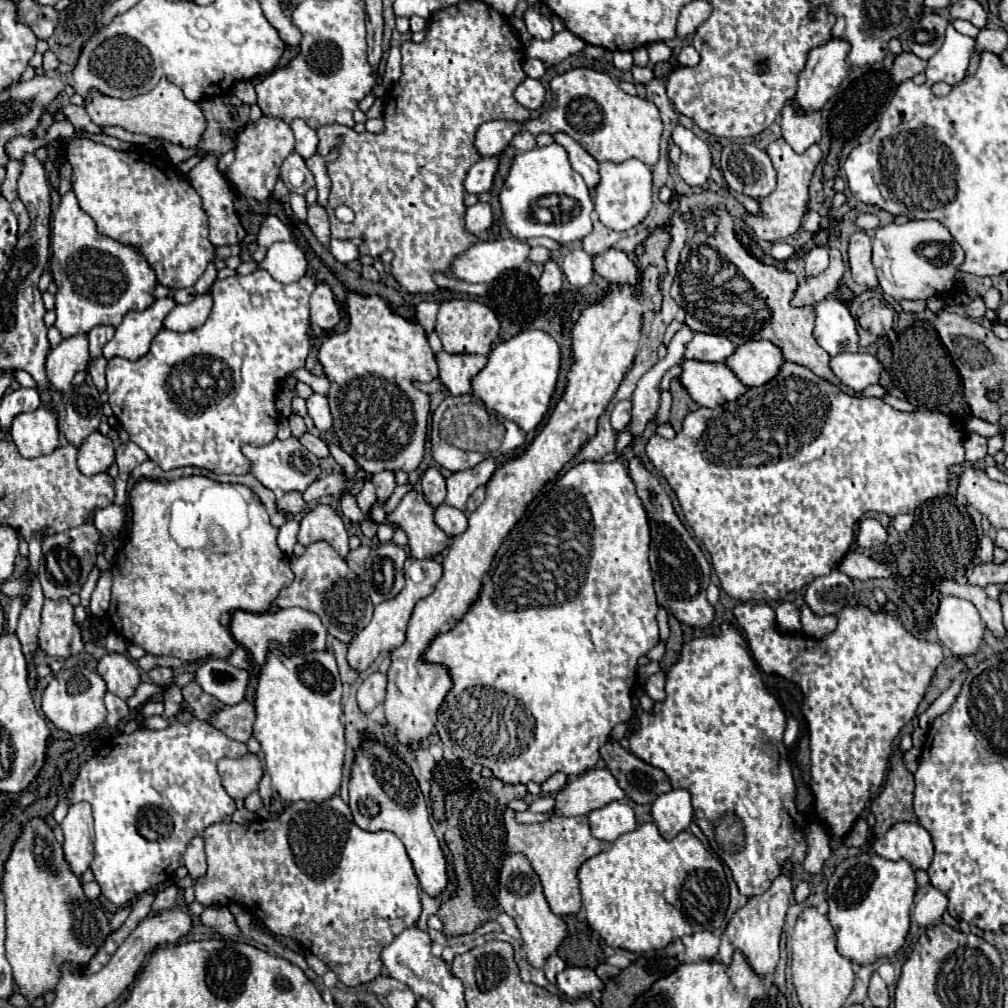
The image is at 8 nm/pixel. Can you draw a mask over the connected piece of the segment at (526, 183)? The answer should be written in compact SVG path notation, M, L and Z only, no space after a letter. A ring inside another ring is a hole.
M552 142L548 146L542 146L542 148L534 148L534 150L516 154L516 158L514 158L514 162L510 166L510 172L508 172L506 180L504 180L502 192L500 192L500 206L502 206L502 216L504 216L504 224L506 224L508 232L518 240L546 236L546 238L552 238L552 240L556 240L560 244L570 244L574 240L582 240L592 230L590 214L592 214L594 206L592 206L590 192L588 192L582 176L572 170L566 150L556 142ZM544 194L566 194L566 196L574 198L578 202L578 206L580 206L580 214L574 216L568 224L546 224L546 226L536 224L532 220L530 204L536 198L544 196Z

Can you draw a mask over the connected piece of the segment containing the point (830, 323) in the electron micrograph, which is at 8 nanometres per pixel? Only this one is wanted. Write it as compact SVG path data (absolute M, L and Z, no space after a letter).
M826 296L824 300L814 304L816 320L814 320L814 336L816 342L830 354L842 352L858 352L858 334L856 322L848 312L848 306L834 296Z

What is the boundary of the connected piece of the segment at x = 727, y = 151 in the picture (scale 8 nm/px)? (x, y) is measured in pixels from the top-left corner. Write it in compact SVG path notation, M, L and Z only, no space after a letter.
M748 142L724 146L720 170L732 190L756 200L768 196L776 188L776 172L768 154Z

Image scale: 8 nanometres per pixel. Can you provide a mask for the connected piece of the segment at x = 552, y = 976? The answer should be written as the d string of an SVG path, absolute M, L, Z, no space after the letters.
M552 954L548 960L546 960L546 968L544 968L544 974L546 974L546 978L548 978L548 982L556 982L556 974L560 972L560 970L564 970L564 960L558 956L558 954Z

